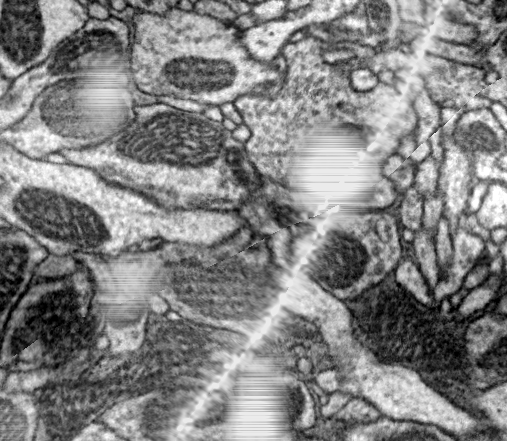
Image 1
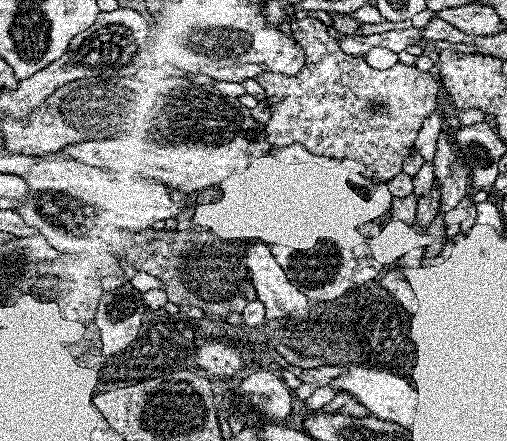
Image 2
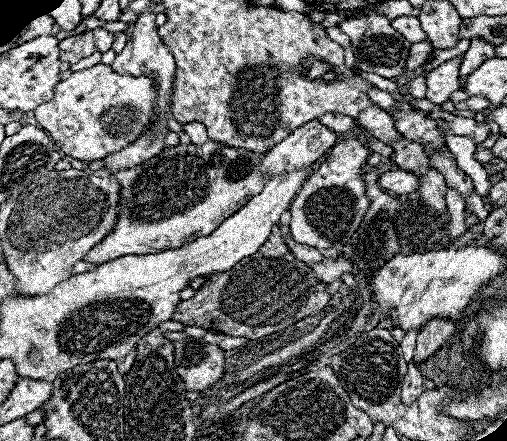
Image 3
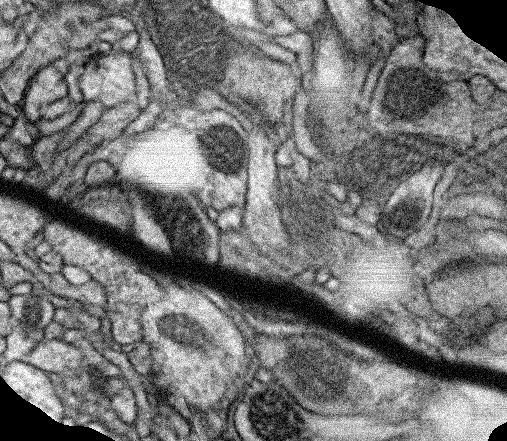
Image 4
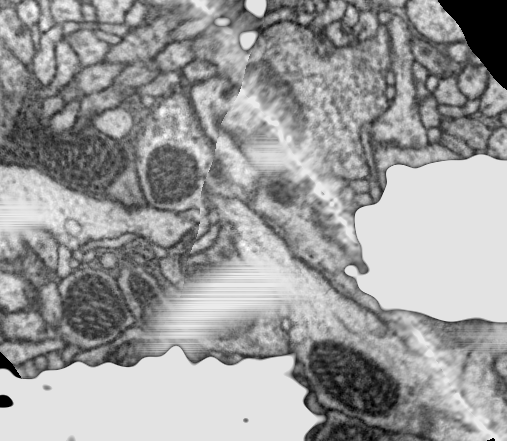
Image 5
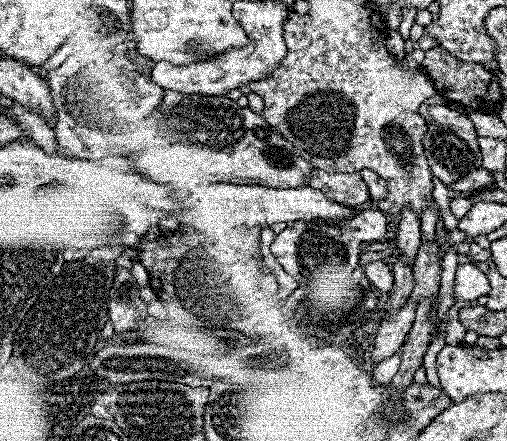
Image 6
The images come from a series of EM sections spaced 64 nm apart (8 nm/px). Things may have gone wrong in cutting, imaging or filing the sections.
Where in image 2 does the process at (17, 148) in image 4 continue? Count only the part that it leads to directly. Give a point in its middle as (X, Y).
(506, 182)

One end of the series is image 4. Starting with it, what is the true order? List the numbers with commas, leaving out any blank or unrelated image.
4, 2, 1, 5, 3, 6

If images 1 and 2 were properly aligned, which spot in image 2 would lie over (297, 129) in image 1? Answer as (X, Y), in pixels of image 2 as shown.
(322, 102)

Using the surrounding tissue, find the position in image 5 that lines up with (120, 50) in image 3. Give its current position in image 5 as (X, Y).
(425, 130)

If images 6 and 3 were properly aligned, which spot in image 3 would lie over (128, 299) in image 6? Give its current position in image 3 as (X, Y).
(193, 352)

